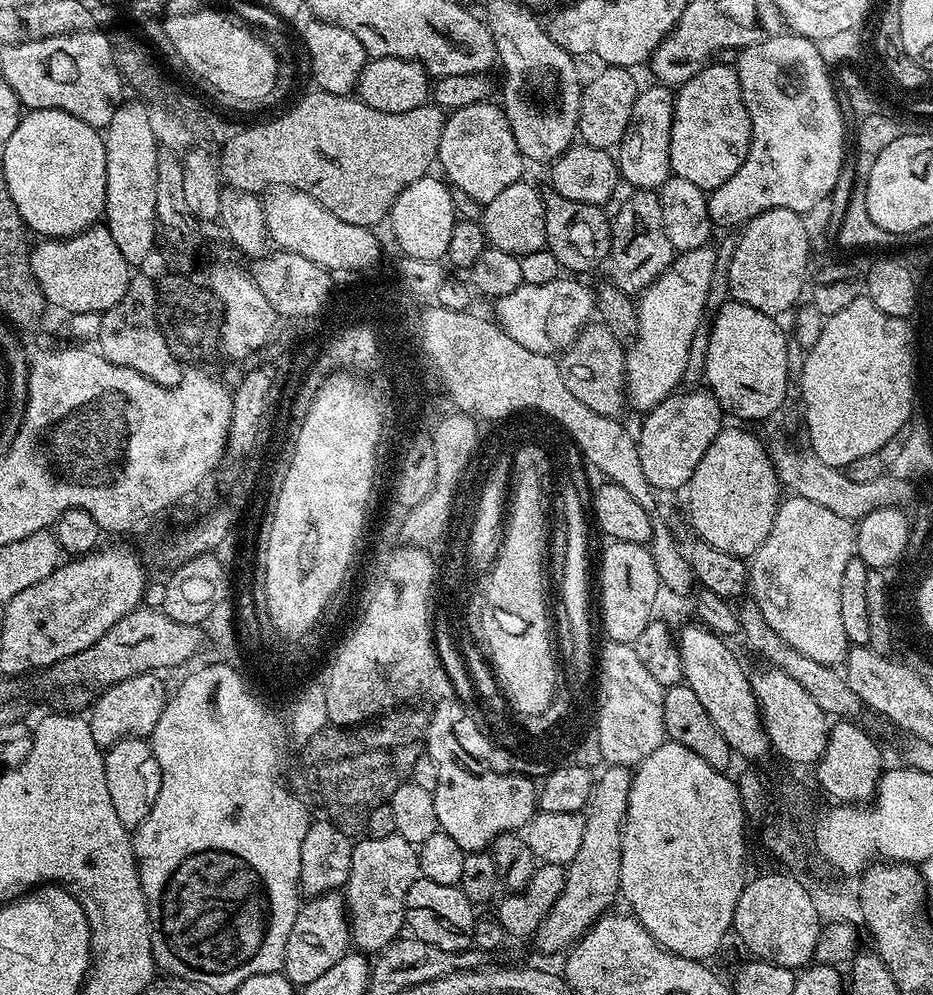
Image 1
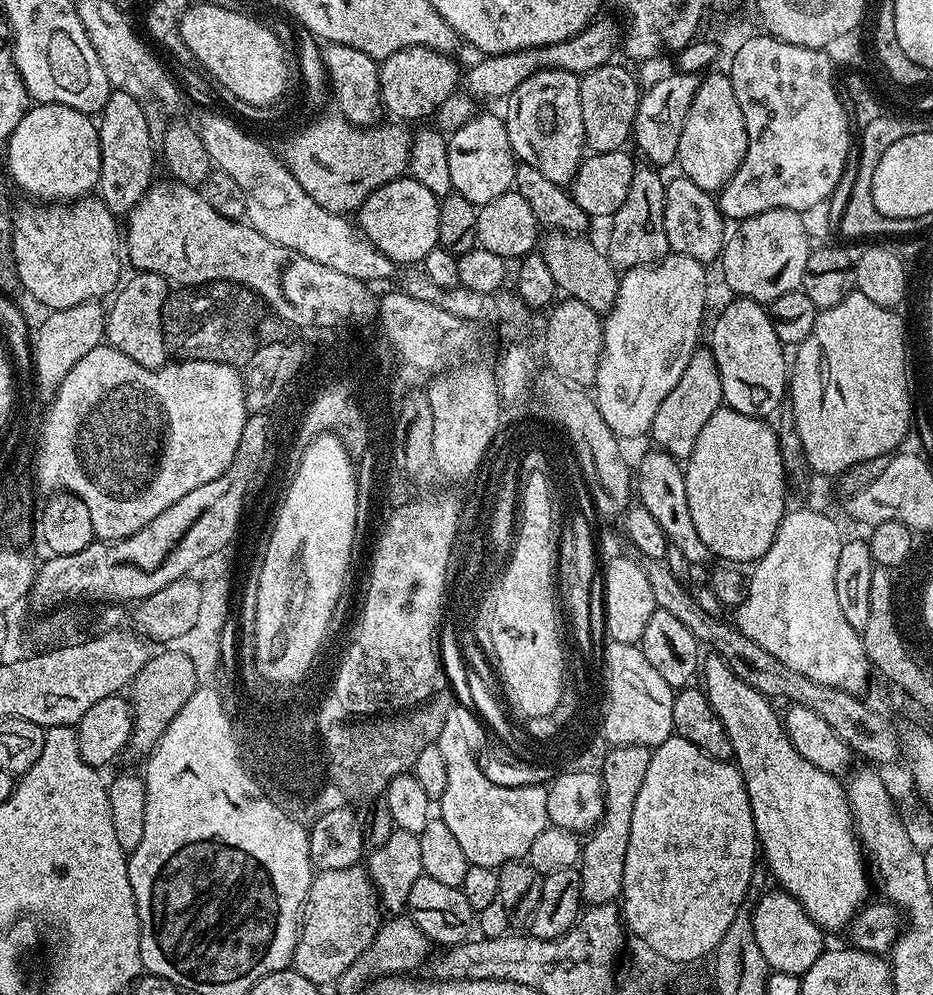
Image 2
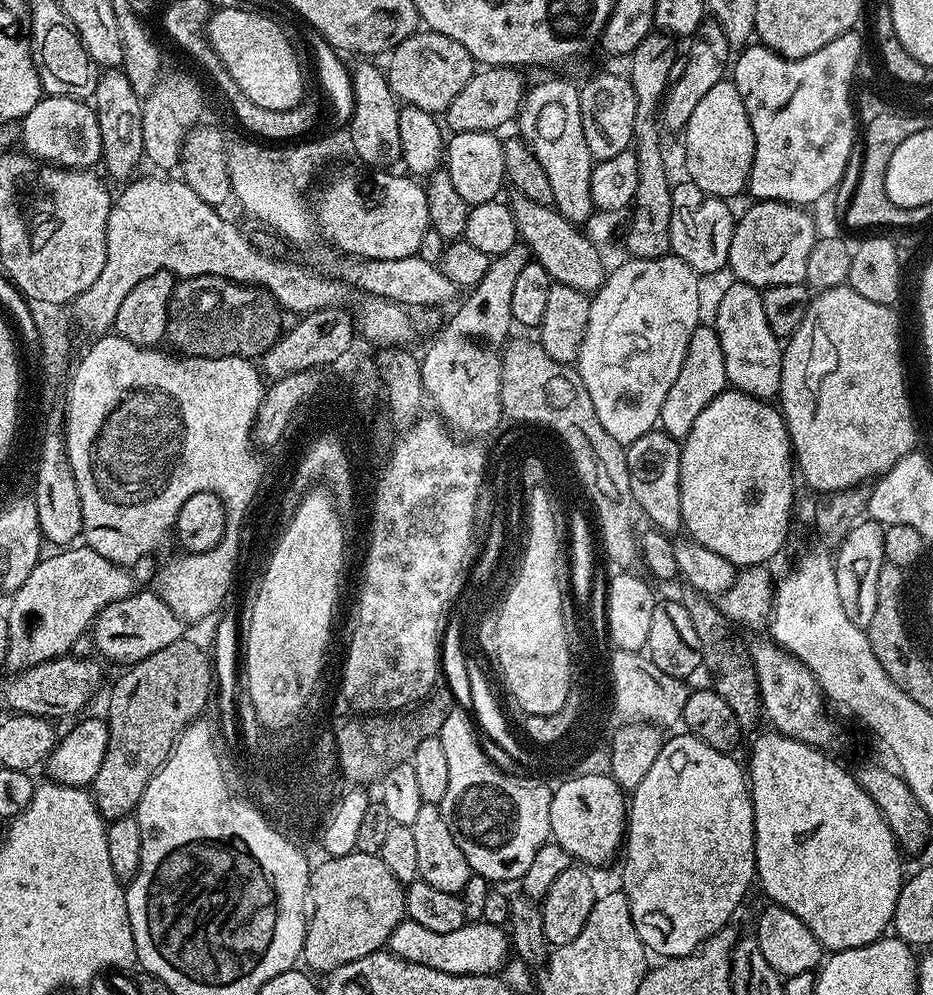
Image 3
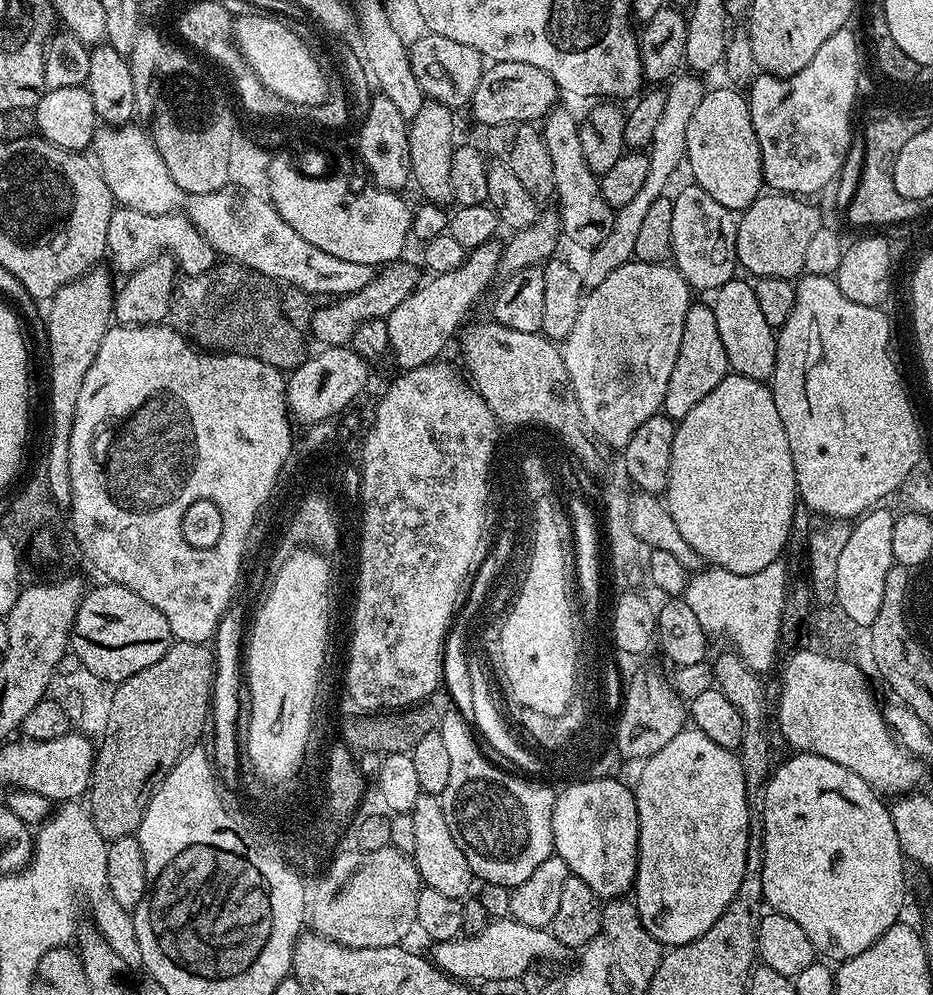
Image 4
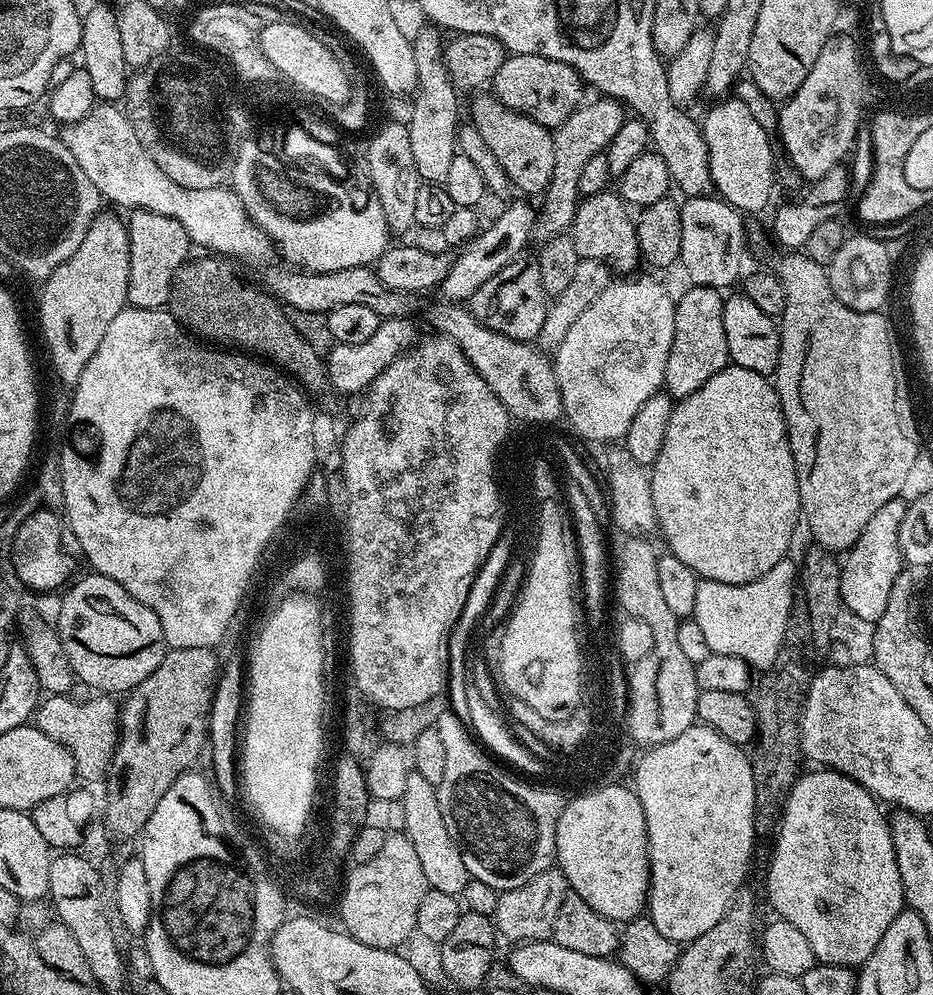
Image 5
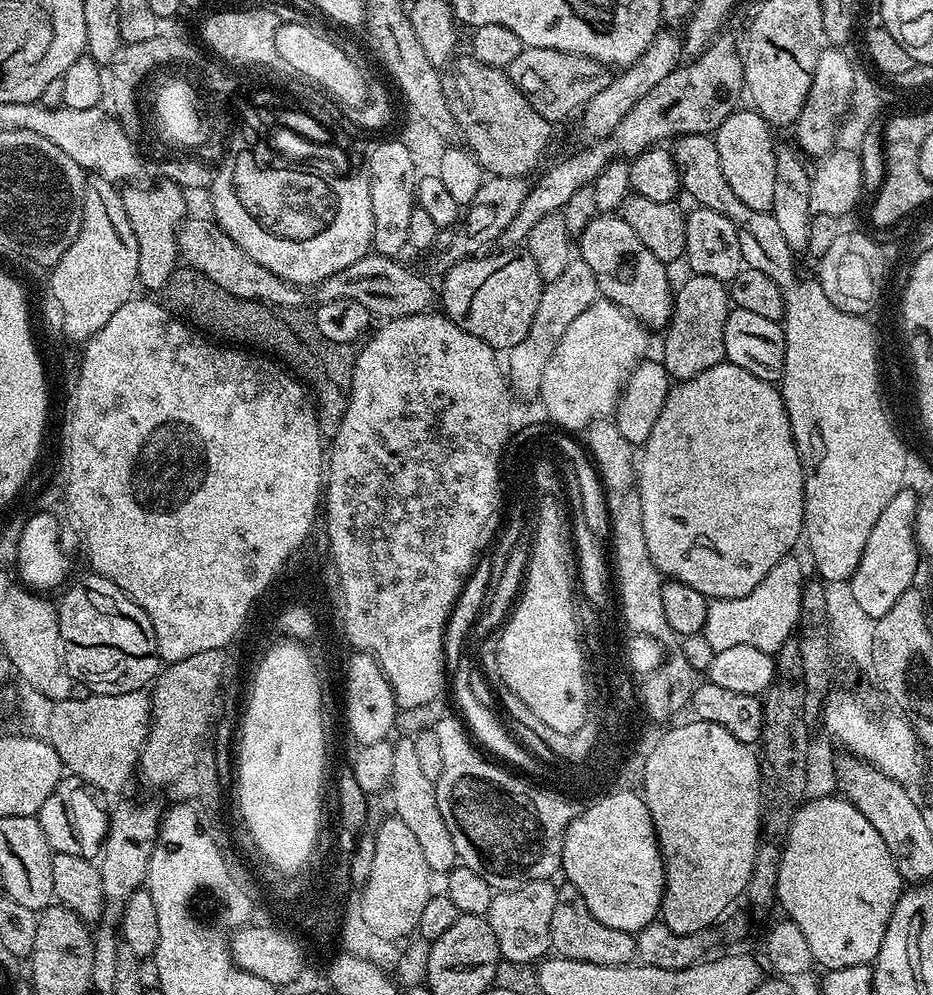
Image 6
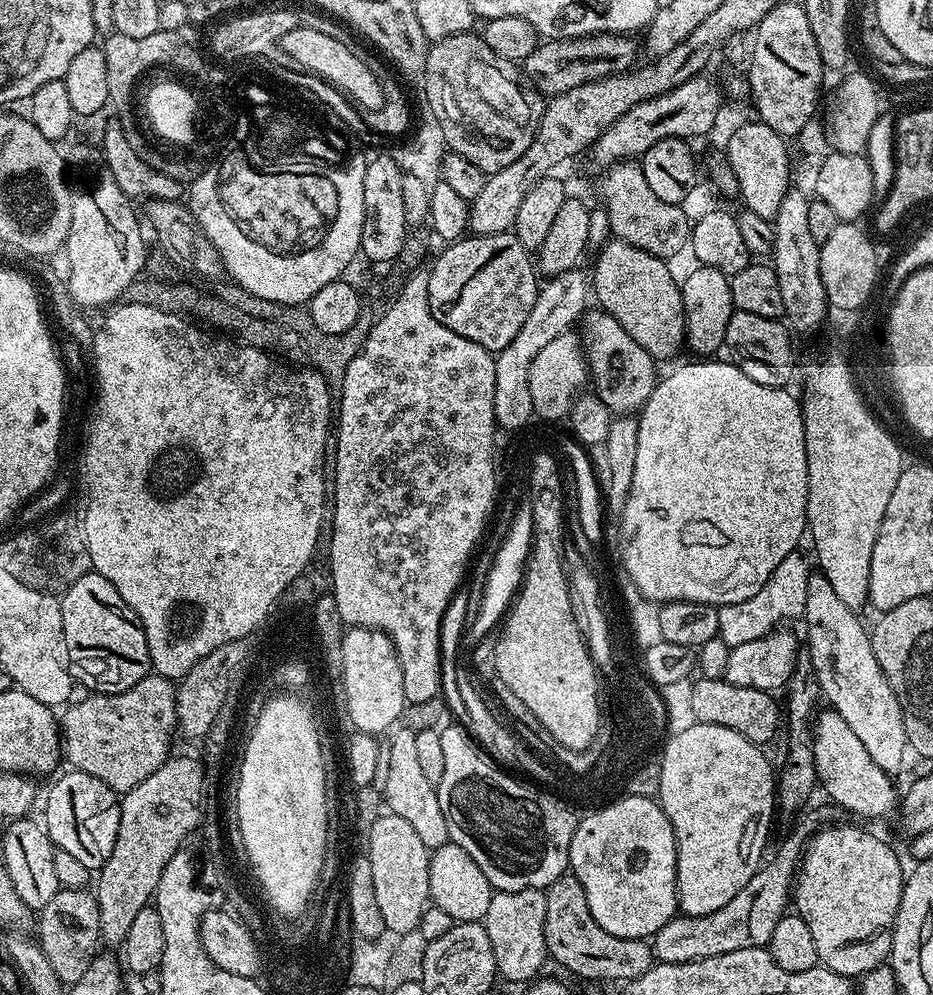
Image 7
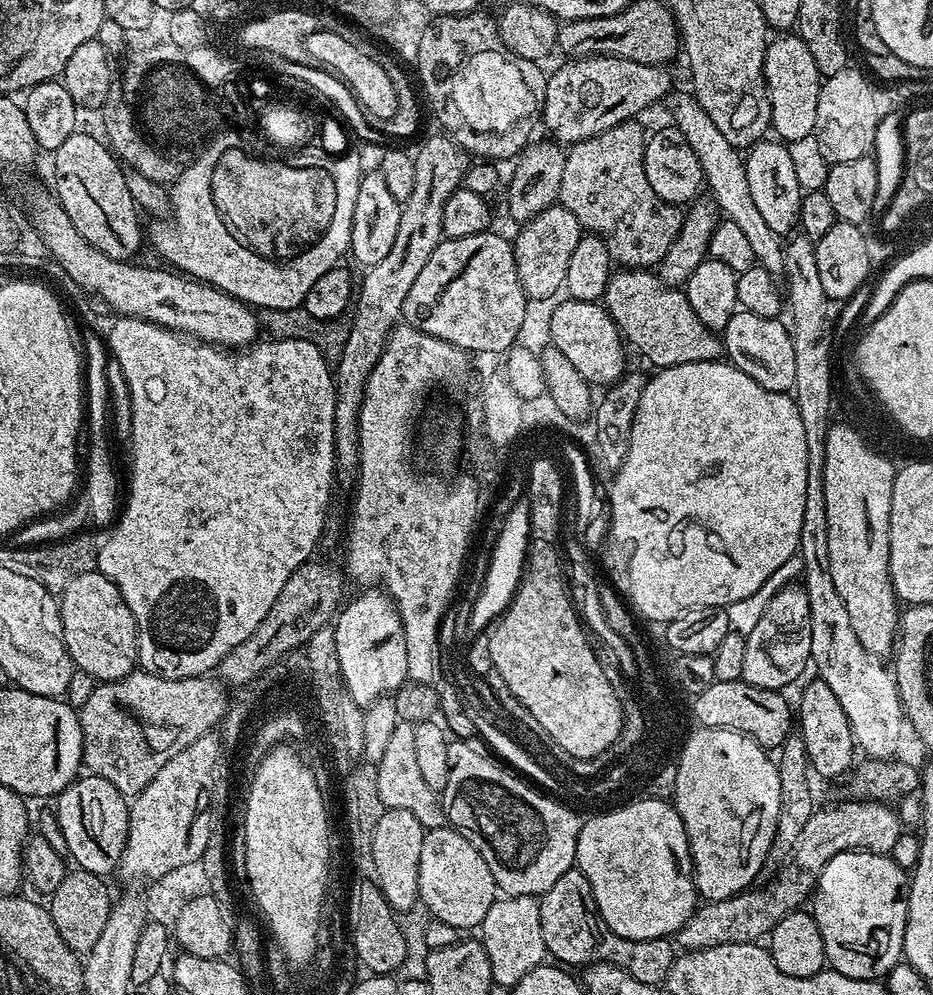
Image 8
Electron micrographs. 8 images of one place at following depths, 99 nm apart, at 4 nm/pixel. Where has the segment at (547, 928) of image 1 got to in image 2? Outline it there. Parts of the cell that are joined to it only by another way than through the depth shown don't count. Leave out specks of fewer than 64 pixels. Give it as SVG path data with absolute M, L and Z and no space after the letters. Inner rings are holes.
M640 744L609 747L606 762L598 773L604 784L604 813L580 849L580 899L585 905L611 903L623 893L630 821L634 818L634 802L638 790L642 790L652 753L653 749L643 748Z

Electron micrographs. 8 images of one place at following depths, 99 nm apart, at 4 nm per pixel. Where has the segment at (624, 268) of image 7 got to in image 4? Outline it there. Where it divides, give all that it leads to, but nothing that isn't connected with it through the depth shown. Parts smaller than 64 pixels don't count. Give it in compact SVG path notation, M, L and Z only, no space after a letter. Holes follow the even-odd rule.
M557 106L544 117L542 135L554 166L554 200L560 203L558 211L563 235L569 236L583 250L597 248L614 226L614 209L606 202L606 198L602 198L600 177L593 174L590 166L586 166L580 141L580 124L563 106Z

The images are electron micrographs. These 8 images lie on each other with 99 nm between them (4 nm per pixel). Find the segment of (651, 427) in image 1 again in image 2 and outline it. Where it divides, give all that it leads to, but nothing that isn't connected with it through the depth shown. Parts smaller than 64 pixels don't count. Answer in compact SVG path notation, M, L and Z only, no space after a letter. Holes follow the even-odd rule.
M697 347L696 352L686 362L686 370L682 370L682 378L662 398L662 406L658 406L658 414L654 414L654 422L650 433L655 447L662 452L669 452L677 460L687 461L694 450L694 442L698 434L702 434L702 426L710 422L710 414L714 414L724 404L722 394L722 378L718 374L718 362L714 362L711 347Z

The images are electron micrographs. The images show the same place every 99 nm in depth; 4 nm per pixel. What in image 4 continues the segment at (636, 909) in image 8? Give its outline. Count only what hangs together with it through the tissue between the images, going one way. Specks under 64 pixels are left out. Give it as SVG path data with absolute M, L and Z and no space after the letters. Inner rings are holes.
M623 779L596 780L584 787L559 789L552 815L552 847L555 855L566 862L571 875L582 878L586 886L601 901L607 902L623 897L633 891L636 882L636 859L640 849L640 823L636 793L623 784Z

